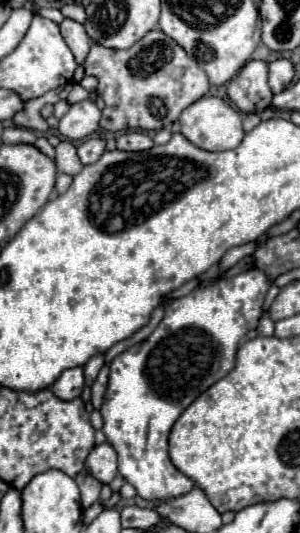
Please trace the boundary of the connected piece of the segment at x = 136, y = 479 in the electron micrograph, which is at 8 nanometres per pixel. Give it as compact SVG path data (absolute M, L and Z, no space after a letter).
M248 269L236 277L220 279L214 285L194 289L190 295L174 299L166 305L164 317L154 333L138 345L126 349L124 353L116 355L110 363L110 381L104 395L104 403L100 407L104 419L104 435L106 441L118 453L118 471L120 475L136 489L142 499L148 501L168 501L180 495L190 493L196 485L190 477L180 473L170 457L168 457L168 433L182 411L202 393L206 391L216 379L226 377L234 367L234 355L242 337L248 331L256 329L262 313L262 303L266 297L270 283L262 271Z

